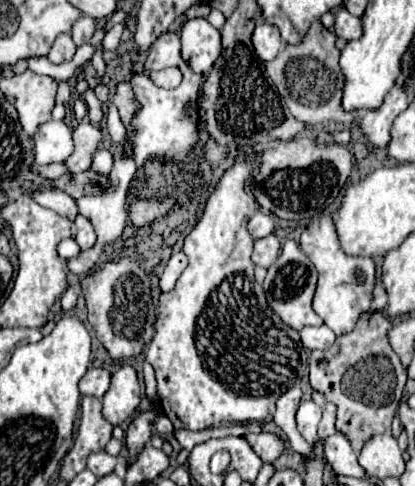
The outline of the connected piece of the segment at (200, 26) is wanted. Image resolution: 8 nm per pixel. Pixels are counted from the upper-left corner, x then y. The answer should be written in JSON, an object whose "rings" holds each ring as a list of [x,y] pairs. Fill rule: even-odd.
{"rings":[[[193,18],[183,24],[181,44],[183,60],[199,74],[207,74],[221,56],[221,34],[205,18]]]}

